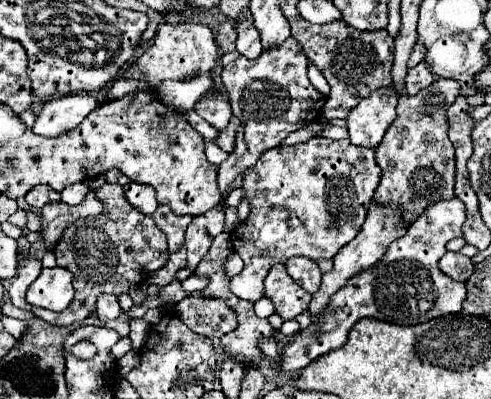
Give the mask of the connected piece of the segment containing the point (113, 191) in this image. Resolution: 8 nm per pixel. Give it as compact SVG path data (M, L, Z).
M104 183L96 189L98 199L104 203L104 211L98 217L76 219L62 233L62 239L54 247L58 267L66 267L74 275L76 295L72 303L62 313L52 313L46 309L32 307L30 313L38 319L48 321L50 325L72 325L76 321L86 319L94 313L96 299L102 293L122 295L140 281L144 281L144 271L154 272L168 262L168 245L166 235L156 227L154 219L136 211L124 197L124 189L120 185Z

